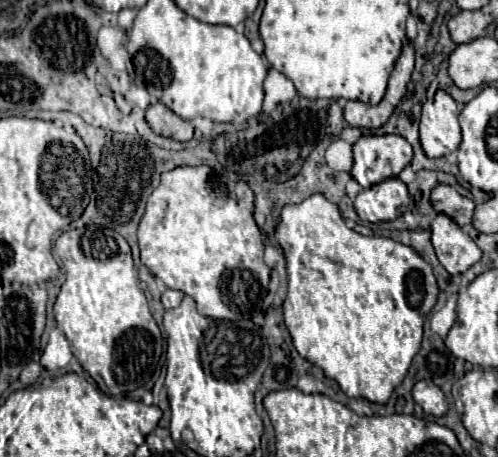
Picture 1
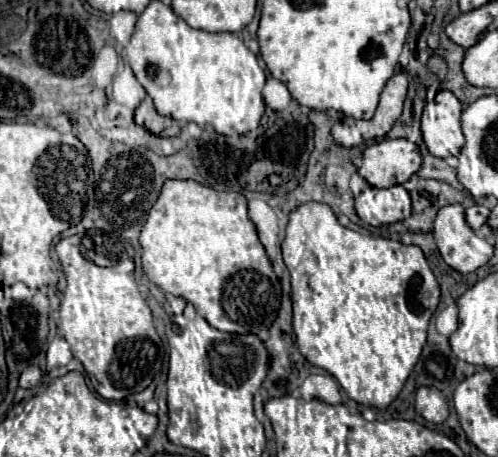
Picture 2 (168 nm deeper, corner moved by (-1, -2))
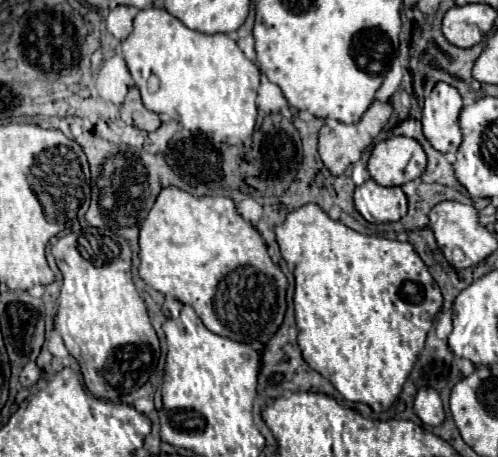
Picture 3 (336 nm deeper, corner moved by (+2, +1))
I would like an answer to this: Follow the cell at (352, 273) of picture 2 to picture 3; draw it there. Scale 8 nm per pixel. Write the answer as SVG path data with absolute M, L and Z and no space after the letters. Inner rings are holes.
M318 204L292 210L286 220L276 226L276 238L282 258L296 276L294 310L302 358L310 368L330 380L346 400L368 404L374 412L388 410L396 402L416 362L416 354L424 348L434 316L442 308L440 288L426 264L410 242L354 232L342 222L332 220Z

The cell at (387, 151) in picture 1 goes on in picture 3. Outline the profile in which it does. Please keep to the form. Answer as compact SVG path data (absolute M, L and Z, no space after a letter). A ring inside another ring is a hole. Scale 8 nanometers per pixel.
M392 136L378 142L368 158L368 172L380 186L402 186L420 178L426 168L422 146L406 136Z

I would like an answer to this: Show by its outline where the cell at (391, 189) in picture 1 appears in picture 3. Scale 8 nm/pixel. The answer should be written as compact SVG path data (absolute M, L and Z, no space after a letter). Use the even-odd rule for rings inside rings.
M368 178L354 192L356 210L368 222L396 222L406 214L406 194L400 186L380 186Z

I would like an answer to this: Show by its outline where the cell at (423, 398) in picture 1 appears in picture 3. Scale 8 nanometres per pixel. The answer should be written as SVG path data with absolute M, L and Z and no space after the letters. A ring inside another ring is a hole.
M420 388L414 398L414 412L428 426L438 426L444 420L444 408L438 392L434 388Z

